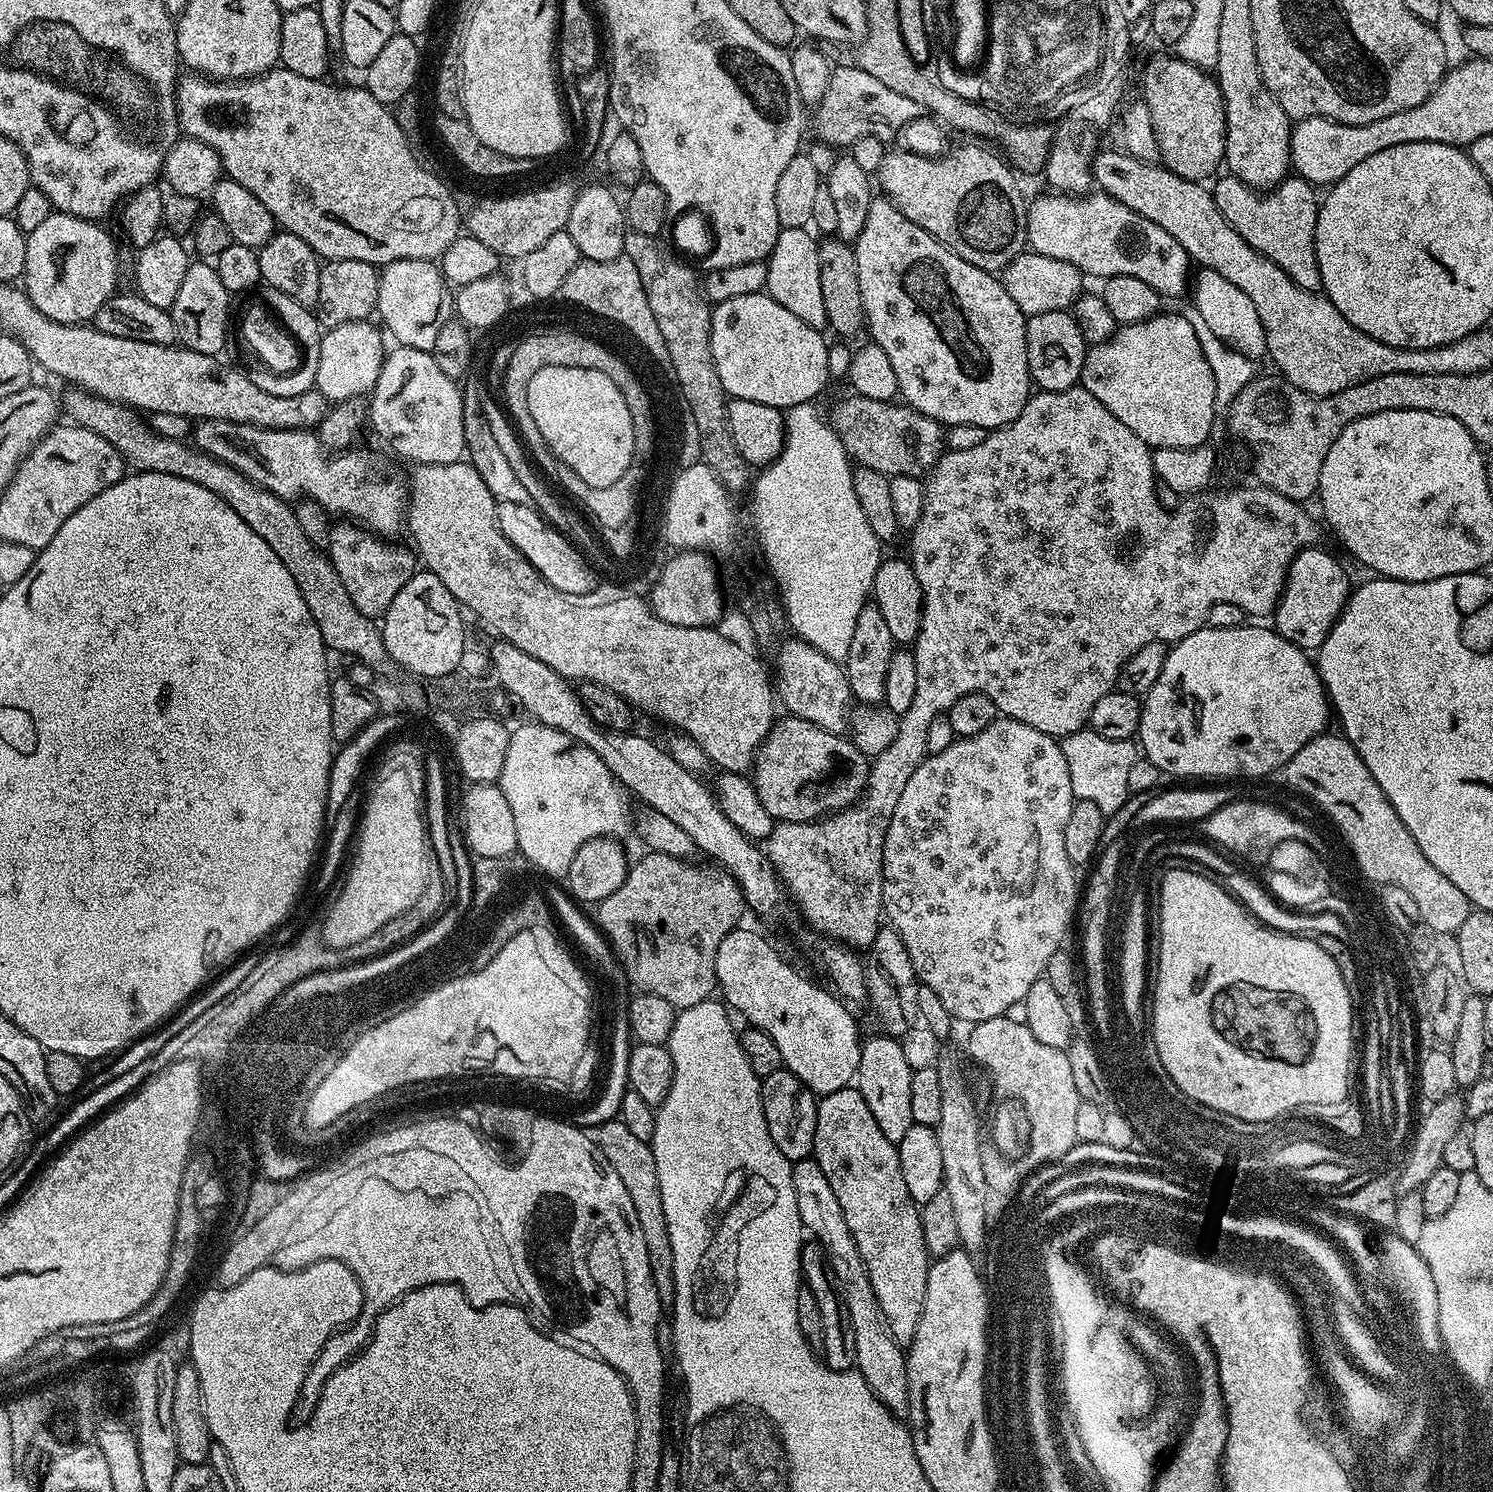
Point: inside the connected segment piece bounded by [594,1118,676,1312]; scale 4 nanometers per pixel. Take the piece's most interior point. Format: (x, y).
(632, 1157)

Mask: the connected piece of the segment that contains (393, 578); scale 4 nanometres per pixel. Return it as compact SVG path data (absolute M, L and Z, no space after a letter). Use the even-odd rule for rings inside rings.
M363 527L336 528L334 542L329 546L326 555L331 560L334 570L338 570L338 578L342 578L342 586L346 586L346 594L350 594L350 602L362 610L362 614L373 618L383 617L384 611L394 602L398 590L410 582L410 578L418 570L418 556L411 547L399 548L396 542L385 542L375 534L369 534Z

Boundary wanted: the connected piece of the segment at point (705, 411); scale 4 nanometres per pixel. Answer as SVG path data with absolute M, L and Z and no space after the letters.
M629 231L624 238L623 255L628 256L634 266L638 266L638 278L642 278L650 310L654 310L654 318L658 318L658 330L662 330L680 392L696 423L701 461L723 482L729 493L745 493L751 485L752 470L742 454L738 453L728 429L728 396L718 378L712 357L712 308L702 291L698 276L696 280L696 272L691 268L693 265L681 259L662 241L654 236Z

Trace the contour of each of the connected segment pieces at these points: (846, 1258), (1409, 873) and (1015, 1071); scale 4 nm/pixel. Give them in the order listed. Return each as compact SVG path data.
M816 1159L795 1161L792 1178L794 1199L798 1202L798 1218L804 1224L805 1233L812 1235L813 1232L816 1235L813 1236L815 1243L824 1249L836 1291L840 1294L840 1303L848 1311L855 1371L866 1378L866 1386L870 1386L872 1393L897 1418L907 1417L910 1406L910 1390L906 1382L908 1357L902 1345L888 1333L884 1315L874 1298L874 1286L870 1286L870 1274L866 1274L866 1266L862 1262L862 1254L858 1254L854 1234L850 1234L850 1226L846 1226L842 1206L838 1206L838 1198L834 1198L834 1190L830 1182L826 1182L826 1174L822 1174L822 1166L818 1166Z
M1321 734L1308 740L1306 746L1284 765L1283 775L1288 775L1289 782L1336 823L1360 867L1359 875L1365 881L1373 880L1376 886L1402 886L1402 890L1414 898L1420 922L1436 933L1454 934L1473 912L1472 903L1454 882L1450 882L1450 878L1446 878L1446 874L1442 874L1442 870L1430 863L1422 850L1418 850L1418 842L1414 842L1410 830L1402 826L1402 818L1398 818L1394 806L1390 806L1386 794L1382 794L1382 786L1378 786L1370 770L1366 770L1366 762L1362 762L1358 750L1354 750L1344 735L1328 735Z
M1007 1014L998 1018L986 1018L986 1022L978 1022L971 1025L968 1031L968 1052L988 1071L990 1080L1000 1080L1004 1088L1012 1088L1012 1092L1024 1096L1024 1101L1028 1103L1030 1121L1030 1131L1033 1133L1033 1153L1032 1161L1035 1165L1052 1164L1055 1160L1063 1161L1069 1150L1078 1141L1074 1134L1078 1106L1082 1103L1082 1097L1074 1086L1074 1077L1070 1074L1070 1065L1065 1062L1061 1051L1054 1050L1053 1047L1045 1046L1043 1042L1038 1042L1034 1034L1029 1030L1027 1024L1014 1022Z

